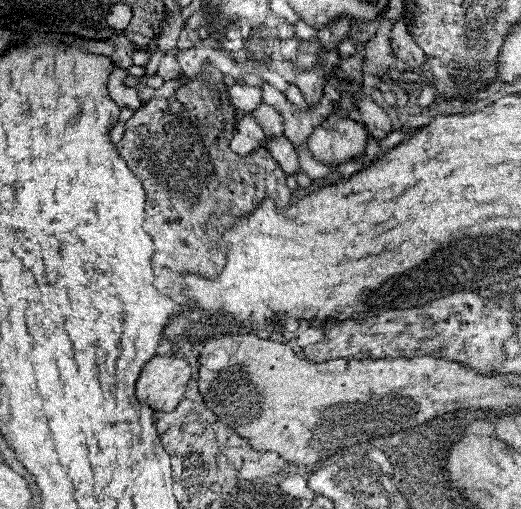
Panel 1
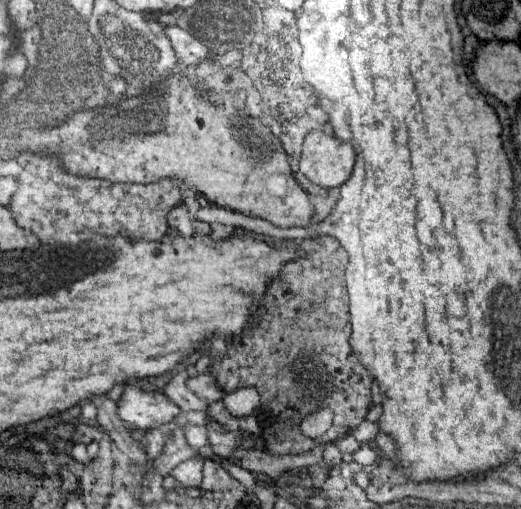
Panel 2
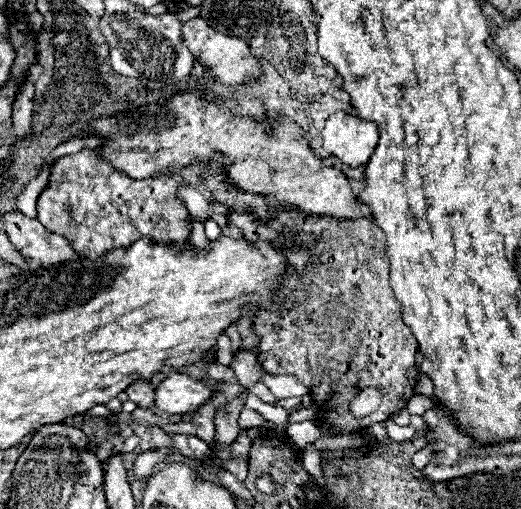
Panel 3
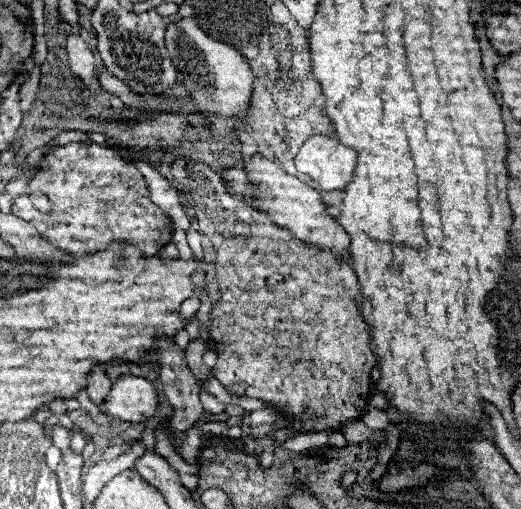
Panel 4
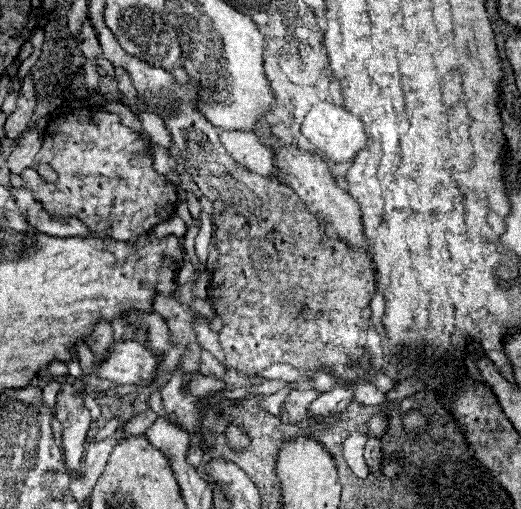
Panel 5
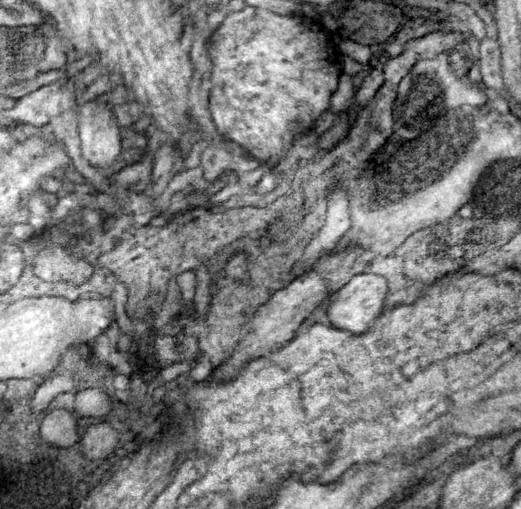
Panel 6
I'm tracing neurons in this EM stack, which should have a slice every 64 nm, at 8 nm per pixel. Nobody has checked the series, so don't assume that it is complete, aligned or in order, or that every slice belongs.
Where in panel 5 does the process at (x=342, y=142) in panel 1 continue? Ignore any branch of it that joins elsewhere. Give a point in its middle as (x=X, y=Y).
(x=129, y=363)

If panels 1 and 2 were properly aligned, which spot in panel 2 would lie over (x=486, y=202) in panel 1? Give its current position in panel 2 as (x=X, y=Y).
(x=7, y=327)

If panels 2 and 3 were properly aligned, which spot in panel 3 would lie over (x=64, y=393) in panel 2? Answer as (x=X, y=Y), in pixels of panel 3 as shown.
(x=102, y=393)

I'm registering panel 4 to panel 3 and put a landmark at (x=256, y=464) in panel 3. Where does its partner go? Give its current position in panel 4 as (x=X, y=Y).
(x=206, y=479)

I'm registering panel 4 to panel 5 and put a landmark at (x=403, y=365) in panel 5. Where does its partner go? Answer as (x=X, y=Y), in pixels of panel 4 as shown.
(x=397, y=397)

